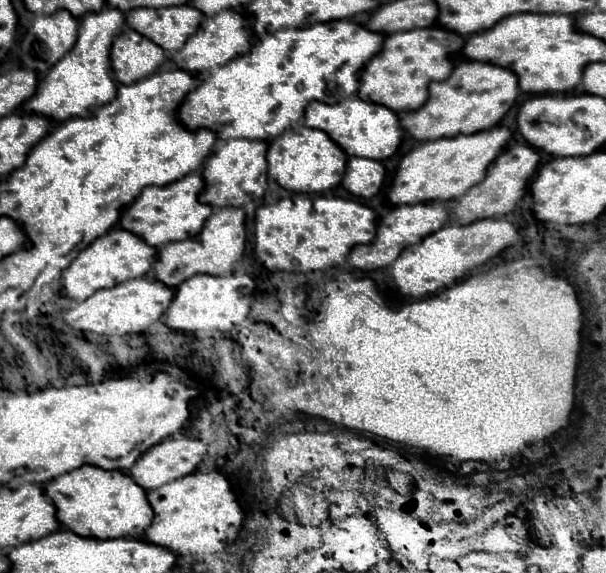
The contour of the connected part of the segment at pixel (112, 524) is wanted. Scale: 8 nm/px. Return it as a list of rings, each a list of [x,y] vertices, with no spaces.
[[[81,466],[65,472],[65,486],[61,482],[47,484],[47,498],[55,506],[57,522],[83,538],[133,538],[153,522],[153,512],[147,504],[145,492],[123,472],[103,470],[97,466]]]

